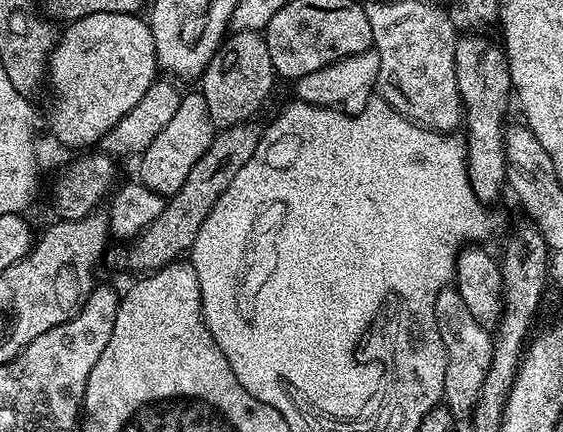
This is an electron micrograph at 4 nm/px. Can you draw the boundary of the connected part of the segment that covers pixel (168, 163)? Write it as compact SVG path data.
M201 91L183 92L178 98L176 111L165 125L164 131L160 131L160 135L156 135L156 139L152 139L152 143L148 143L148 147L137 158L137 180L160 196L171 198L174 193L180 191L180 187L184 186L192 167L204 155L204 151L208 150L215 134L216 127L208 115L208 103L204 103Z

